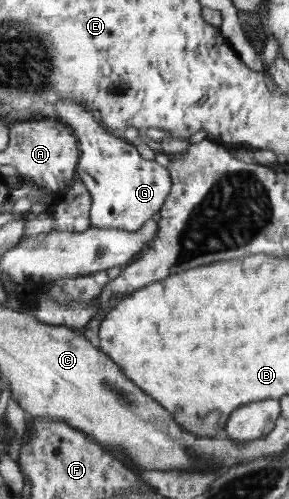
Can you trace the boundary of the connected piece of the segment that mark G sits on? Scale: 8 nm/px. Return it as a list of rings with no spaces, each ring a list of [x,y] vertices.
[[[61,99],[56,105],[55,113],[60,121],[73,128],[79,140],[81,157],[77,166],[77,175],[87,183],[92,194],[90,215],[94,228],[138,231],[156,213],[162,212],[166,200],[173,191],[172,175],[166,167],[162,167],[152,159],[144,159],[144,155],[140,155],[140,149],[135,147],[135,143],[131,144],[121,135],[109,131],[102,123],[98,123],[83,105],[71,99]]]

